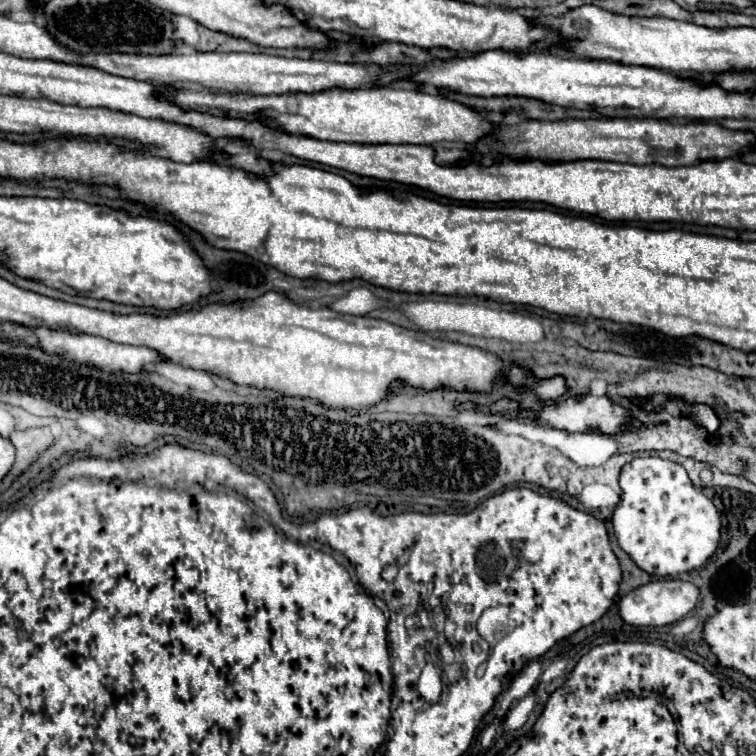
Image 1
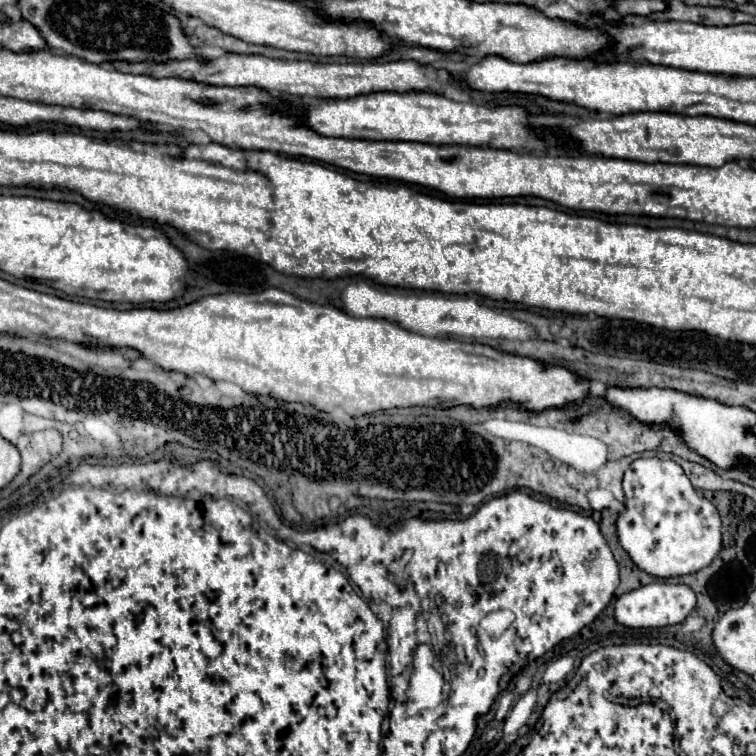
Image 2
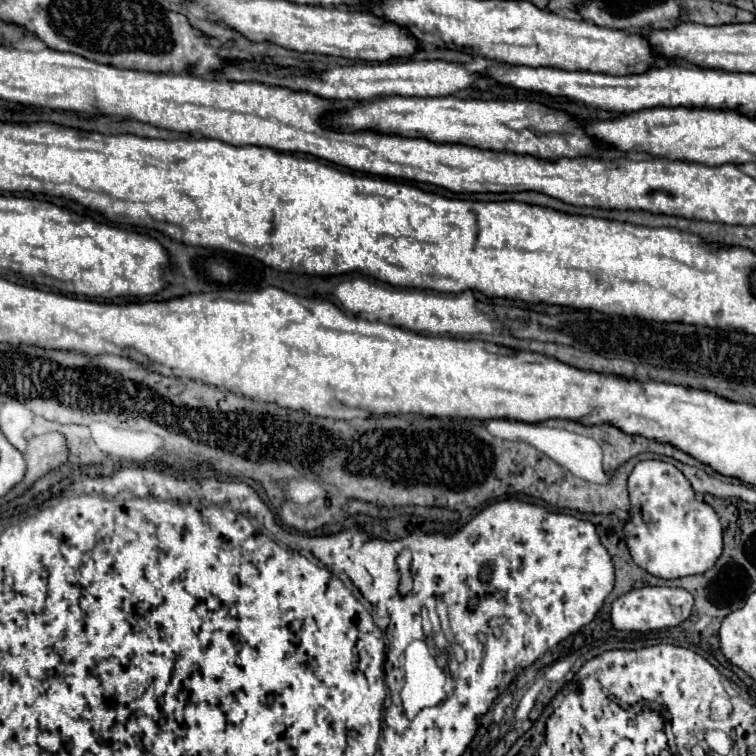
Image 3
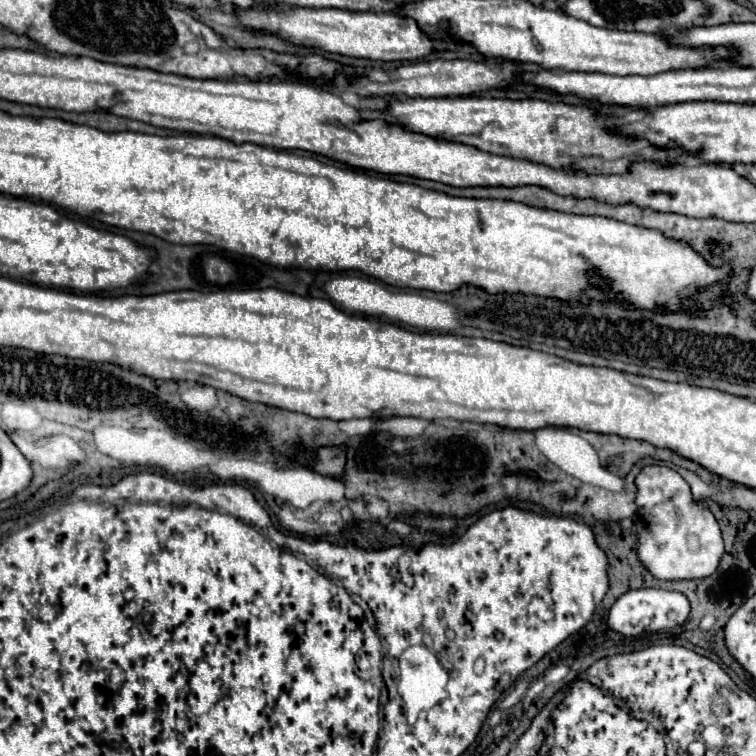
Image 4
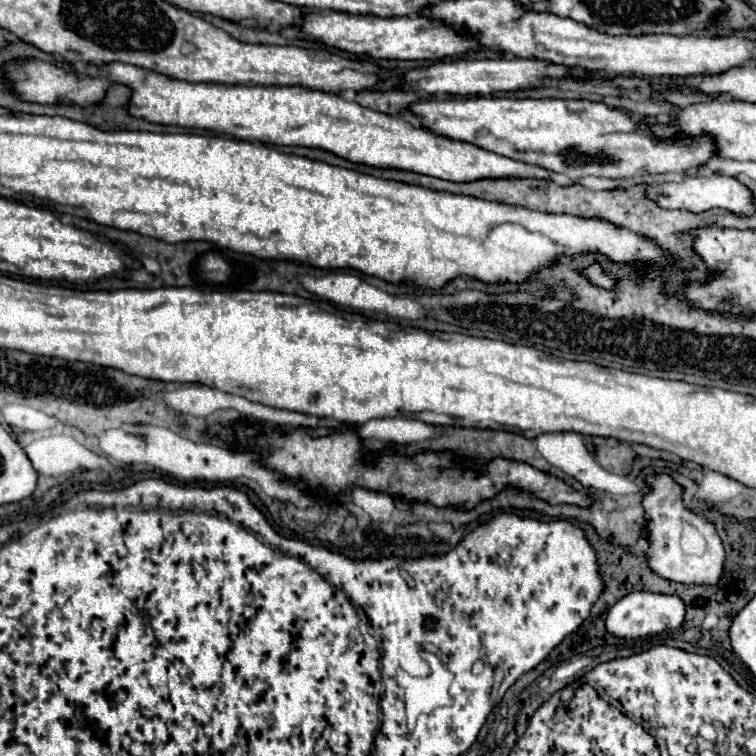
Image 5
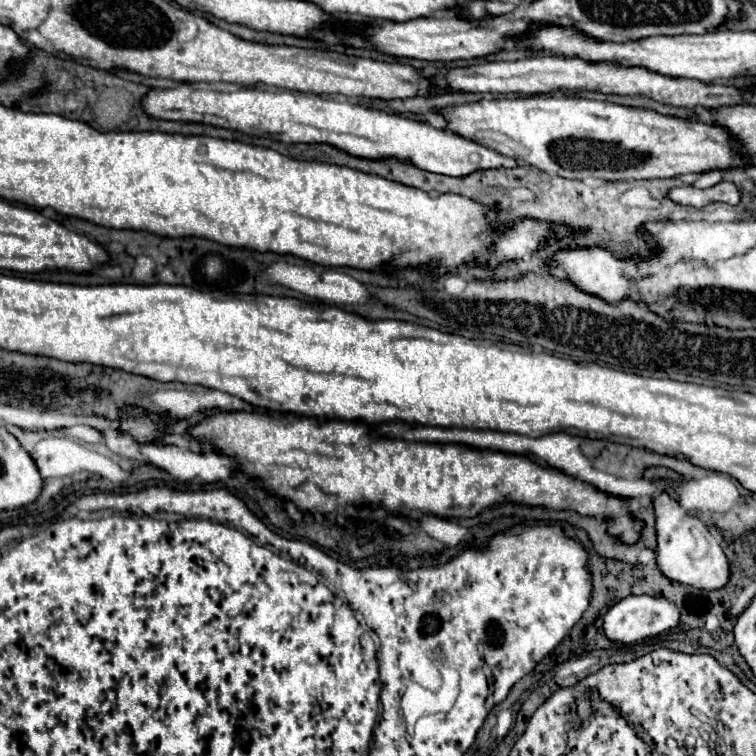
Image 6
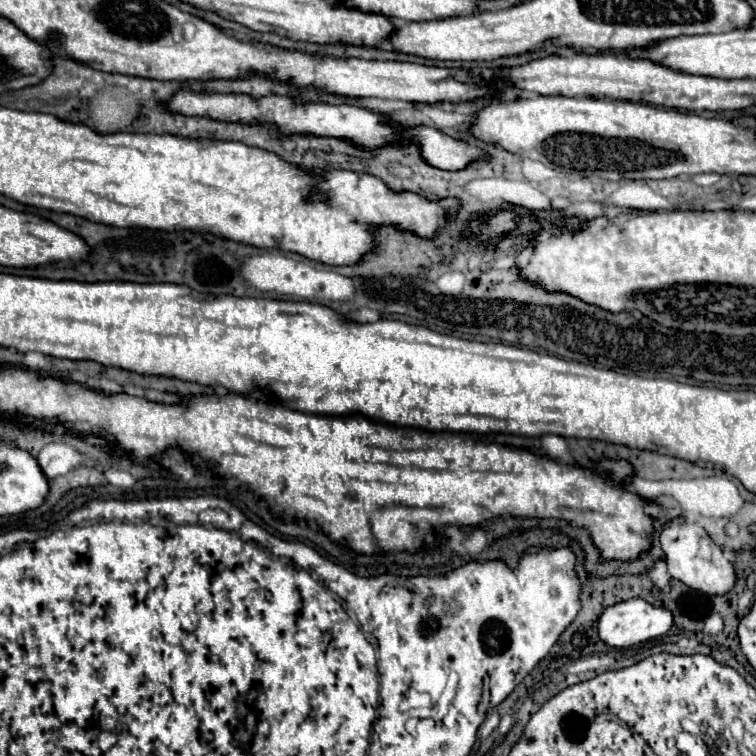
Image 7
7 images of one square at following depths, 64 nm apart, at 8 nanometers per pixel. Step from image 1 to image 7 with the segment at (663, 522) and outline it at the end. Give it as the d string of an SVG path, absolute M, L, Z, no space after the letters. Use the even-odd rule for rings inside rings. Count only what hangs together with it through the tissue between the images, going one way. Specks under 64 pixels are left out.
M674 518L660 534L660 542L662 542L662 548L666 552L666 566L668 566L668 572L684 582L686 586L698 590L698 592L704 592L704 594L710 594L710 596L716 596L716 594L726 594L734 588L736 584L736 572L734 572L734 566L726 560L724 552L712 542L712 538L696 524L688 524L684 522L682 518Z

